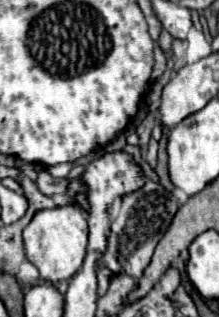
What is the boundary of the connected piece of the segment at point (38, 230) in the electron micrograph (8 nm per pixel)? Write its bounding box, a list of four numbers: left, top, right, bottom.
[24,204,88,282]

